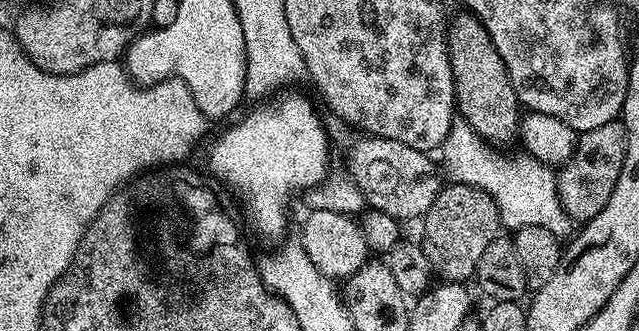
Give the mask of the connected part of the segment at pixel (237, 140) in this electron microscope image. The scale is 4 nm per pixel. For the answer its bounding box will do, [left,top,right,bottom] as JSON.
[210,93,330,242]

